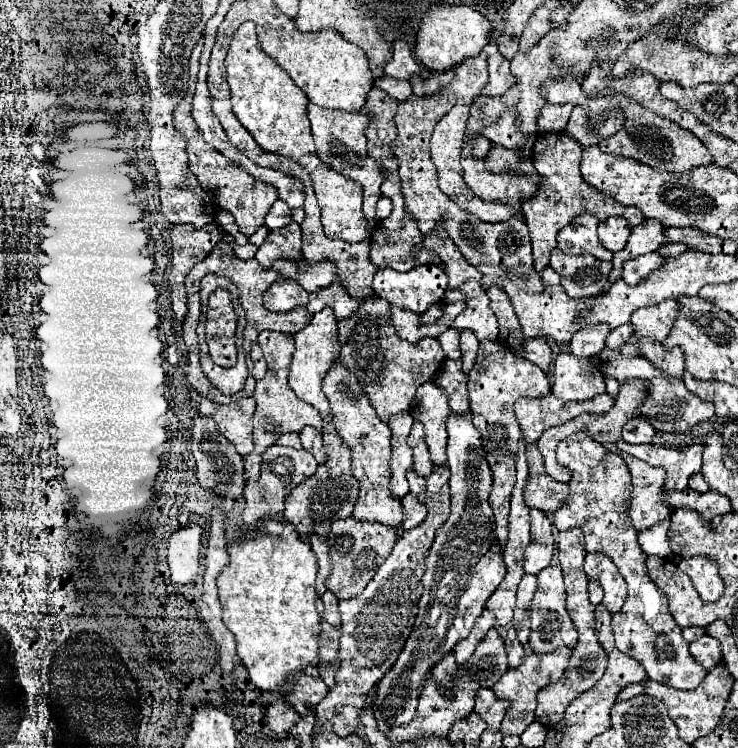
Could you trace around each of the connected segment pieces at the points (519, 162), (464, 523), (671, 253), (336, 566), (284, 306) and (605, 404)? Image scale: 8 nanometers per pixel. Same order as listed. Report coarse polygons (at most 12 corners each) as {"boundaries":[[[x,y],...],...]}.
{"boundaries":[[[493,144],[483,160],[493,174],[527,176],[535,186],[543,176],[531,158]],[[471,416],[447,420],[451,516],[423,604],[377,682],[379,730],[409,724],[431,668],[503,580],[493,474]],[[679,242],[663,244],[657,252],[663,258],[677,258],[687,246]],[[353,518],[327,538],[325,588],[359,596],[393,552],[397,532]],[[275,280],[263,294],[271,312],[307,306],[307,290],[297,280]],[[553,394],[519,398],[515,416],[525,444],[543,430],[583,412],[613,408],[609,394],[585,402],[563,402]]]}

